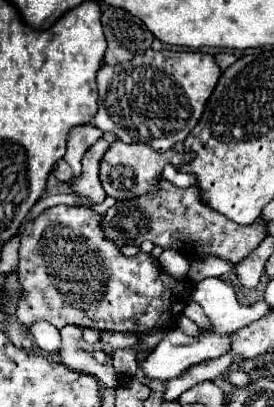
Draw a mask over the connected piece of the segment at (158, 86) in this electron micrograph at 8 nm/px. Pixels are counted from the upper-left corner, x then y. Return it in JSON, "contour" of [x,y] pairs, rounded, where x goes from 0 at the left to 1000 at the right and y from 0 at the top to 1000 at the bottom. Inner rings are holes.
{"contour":[[[536,120],[464,155],[376,160],[354,174],[361,268],[339,302],[369,322],[420,327],[449,351],[529,351],[566,371],[617,371],[712,317],[799,189],[785,145],[726,125]]]}

